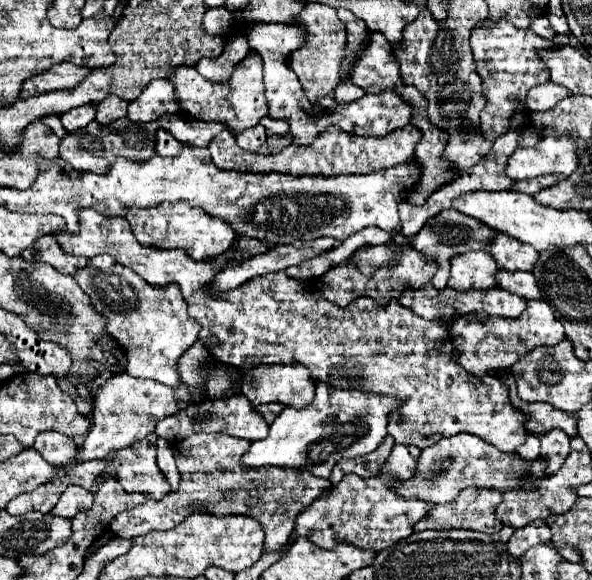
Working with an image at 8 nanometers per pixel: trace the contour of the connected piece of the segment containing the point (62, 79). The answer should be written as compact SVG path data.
M60 63L52 67L52 71L46 71L44 75L36 75L36 79L28 79L28 83L24 83L24 91L20 93L20 99L28 99L56 89L72 89L86 75L90 75L90 69L86 67Z

